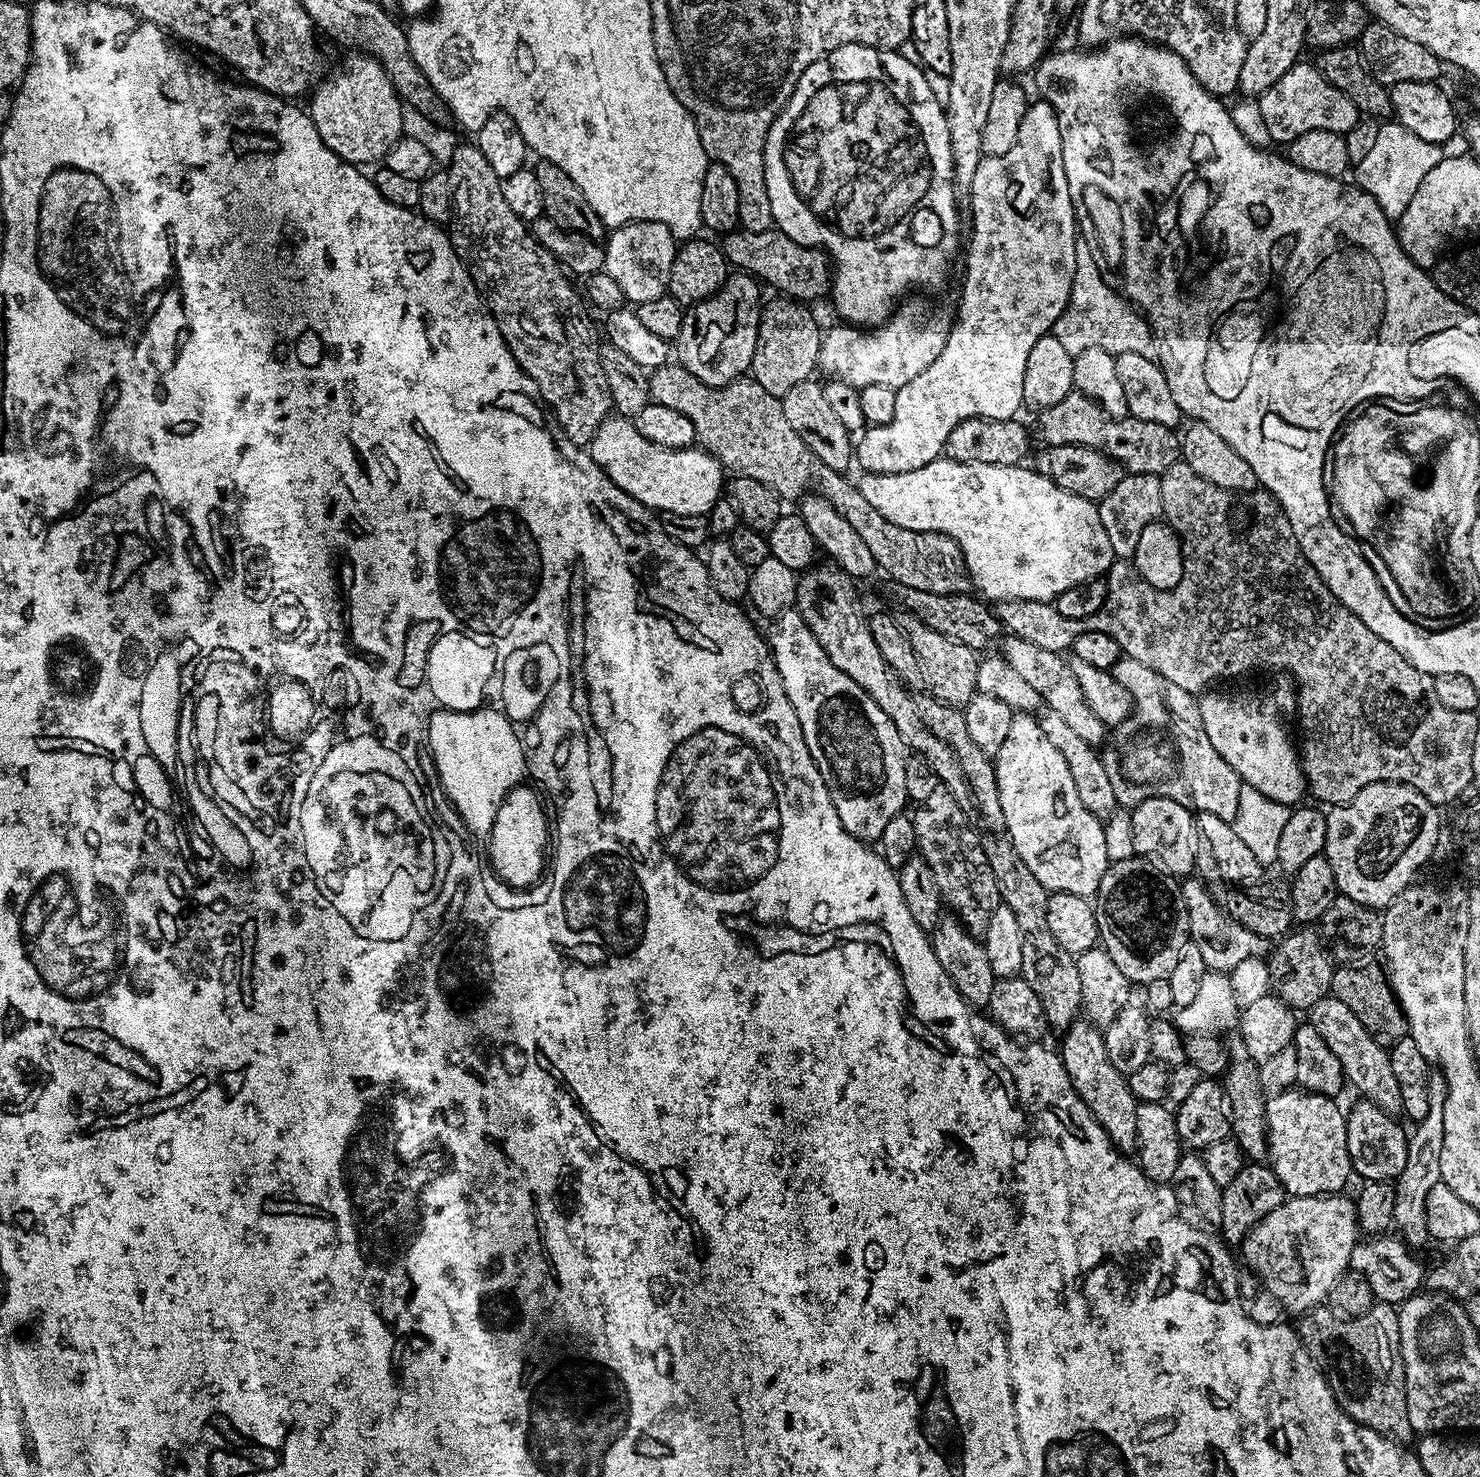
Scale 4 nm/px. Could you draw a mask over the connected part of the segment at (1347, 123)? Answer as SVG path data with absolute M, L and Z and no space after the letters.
M1298 62L1270 90L1258 97L1262 119L1277 145L1287 146L1294 138L1310 130L1330 130L1345 134L1362 119L1362 113L1356 109L1354 102L1342 94L1320 73L1319 67L1312 68L1305 62Z

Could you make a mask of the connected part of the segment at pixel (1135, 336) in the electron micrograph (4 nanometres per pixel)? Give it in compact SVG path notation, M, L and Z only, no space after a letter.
M1082 242L1077 243L1074 282L1070 286L1070 298L1066 310L1062 310L1058 322L1053 326L1051 335L1056 336L1058 342L1062 342L1062 347L1073 358L1078 354L1082 354L1082 350L1086 350L1090 346L1098 346L1113 354L1129 352L1130 354L1142 354L1142 358L1156 360L1156 339L1152 336L1152 328L1149 326L1148 321L1113 285L1112 289L1108 283L1109 281L1098 270L1090 249Z

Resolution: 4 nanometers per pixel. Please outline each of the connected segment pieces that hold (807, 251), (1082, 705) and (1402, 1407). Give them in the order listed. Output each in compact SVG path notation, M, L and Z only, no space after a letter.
M737 230L723 237L724 257L733 269L743 270L761 281L773 276L781 293L801 302L813 302L819 296L827 297L834 284L834 268L827 251L808 248L805 244L794 242L785 232L746 232Z
M1011 634L1003 637L1003 644L1004 662L1014 670L1018 670L1020 677L1026 678L1027 684L1038 693L1049 711L1060 715L1085 742L1090 742L1093 746L1105 743L1106 725L1102 718L1098 718L1098 714L1094 714L1094 710L1090 710L1090 702L1086 702L1086 694L1082 694L1082 686L1078 686L1078 678L1071 663L1067 659L1064 661L1065 657L1061 653L1042 650L1042 646L1034 646L1034 642L1026 642L1026 638Z
M1379 1302L1373 1303L1372 1308L1366 1310L1366 1314L1349 1320L1343 1320L1342 1317L1335 1316L1328 1307L1321 1306L1311 1308L1299 1317L1298 1331L1305 1350L1317 1368L1324 1373L1340 1409L1350 1418L1354 1418L1354 1422L1372 1428L1390 1440L1408 1442L1408 1439L1413 1439L1414 1433L1410 1418L1406 1414L1406 1378L1404 1363L1400 1357L1399 1317L1399 1311L1393 1305Z

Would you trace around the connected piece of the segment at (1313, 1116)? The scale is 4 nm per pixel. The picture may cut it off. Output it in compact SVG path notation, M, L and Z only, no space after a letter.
M1285 1090L1271 1093L1267 1097L1266 1116L1268 1122L1267 1165L1282 1182L1285 1193L1293 1196L1330 1196L1345 1191L1348 1179L1354 1173L1350 1162L1350 1150L1346 1150L1346 1112L1336 1105L1331 1096L1314 1094L1303 1090Z

